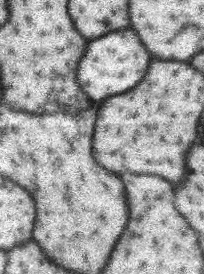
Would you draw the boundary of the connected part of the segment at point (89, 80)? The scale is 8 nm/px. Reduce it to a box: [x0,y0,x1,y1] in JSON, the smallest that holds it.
[79,29,151,101]

